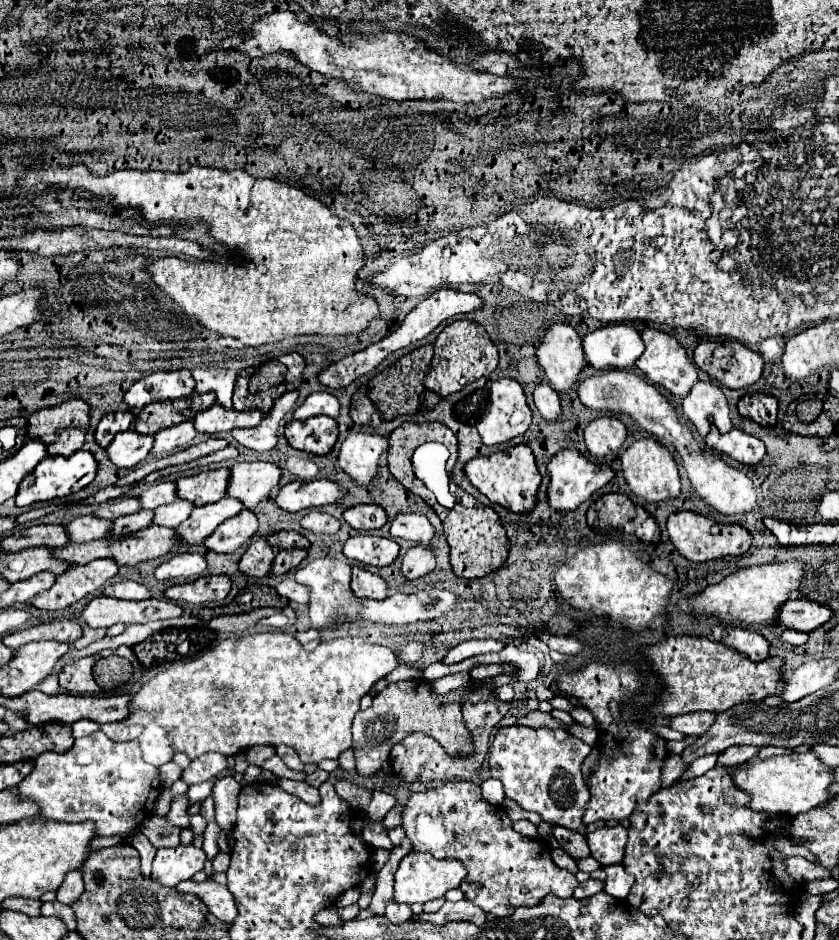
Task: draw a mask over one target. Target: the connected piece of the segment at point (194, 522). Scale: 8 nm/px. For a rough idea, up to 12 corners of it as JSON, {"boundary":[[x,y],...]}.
{"boundary":[[224,496],[194,508],[176,528],[180,546],[198,546],[224,520],[242,510]]}

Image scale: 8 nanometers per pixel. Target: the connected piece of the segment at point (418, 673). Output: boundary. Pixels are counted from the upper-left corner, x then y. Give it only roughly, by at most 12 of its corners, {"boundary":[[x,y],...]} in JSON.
{"boundary":[[398,665],[386,676],[389,683],[423,677],[424,667]]}

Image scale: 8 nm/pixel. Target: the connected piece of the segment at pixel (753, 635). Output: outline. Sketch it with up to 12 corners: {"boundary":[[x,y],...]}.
{"boundary":[[712,626],[716,642],[754,662],[768,658],[768,640],[754,630]]}

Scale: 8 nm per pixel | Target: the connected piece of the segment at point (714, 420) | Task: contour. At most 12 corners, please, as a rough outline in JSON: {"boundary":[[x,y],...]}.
{"boundary":[[696,382],[682,412],[702,438],[712,426],[732,428],[726,396],[714,382]]}

